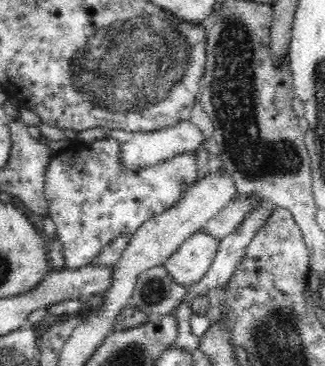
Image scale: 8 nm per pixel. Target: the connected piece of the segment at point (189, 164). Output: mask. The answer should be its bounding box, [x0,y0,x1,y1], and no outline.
[44,137,195,269]

